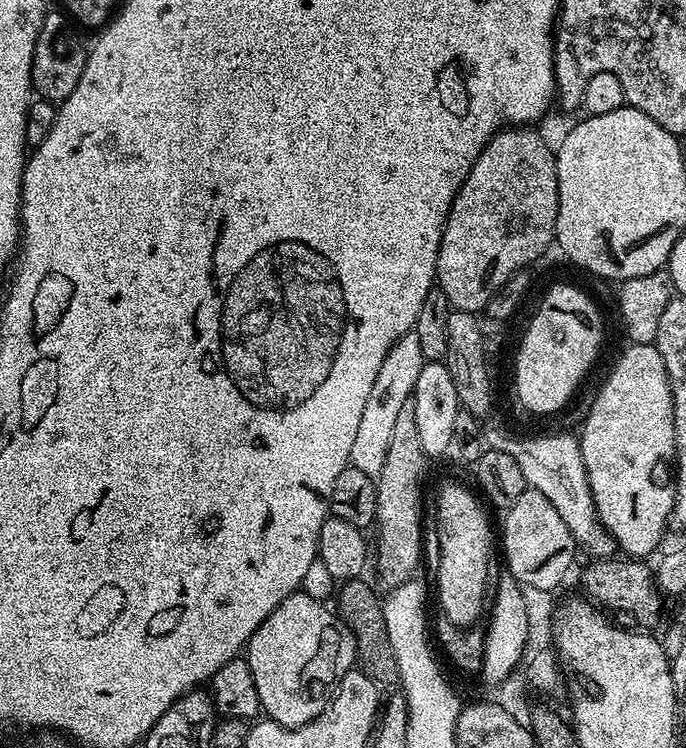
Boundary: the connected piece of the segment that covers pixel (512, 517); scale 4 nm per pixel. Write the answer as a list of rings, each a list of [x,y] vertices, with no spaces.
[[[525,487],[503,516],[502,560],[504,552],[503,563],[506,568],[521,586],[538,587],[546,591],[558,589],[564,575],[572,568],[572,559],[578,555],[574,538],[570,530],[566,530],[566,522],[562,522],[558,510],[554,510],[554,505],[543,494],[538,494],[538,490]]]

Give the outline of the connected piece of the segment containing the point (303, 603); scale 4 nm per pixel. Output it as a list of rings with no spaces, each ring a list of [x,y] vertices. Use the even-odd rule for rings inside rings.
[[[303,590],[290,594],[254,630],[246,645],[246,659],[250,674],[254,674],[254,686],[258,686],[258,698],[263,715],[278,722],[284,728],[301,728],[318,715],[328,704],[328,698],[336,683],[357,663],[356,639],[348,625],[322,600],[310,598]]]

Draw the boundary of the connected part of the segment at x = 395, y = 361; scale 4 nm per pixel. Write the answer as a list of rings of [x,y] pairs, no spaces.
[[[415,330],[407,332],[382,358],[382,366],[378,370],[378,378],[374,378],[374,390],[370,390],[370,398],[366,398],[366,407],[362,409],[362,419],[358,425],[358,435],[354,437],[351,467],[362,470],[362,474],[377,477],[386,463],[386,449],[390,447],[390,437],[394,430],[394,421],[402,411],[402,406],[412,398],[412,391],[418,382],[418,374],[422,374],[422,366],[426,363],[422,354],[422,346],[418,342]]]

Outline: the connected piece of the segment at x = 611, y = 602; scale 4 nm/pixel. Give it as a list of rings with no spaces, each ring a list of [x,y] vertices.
[[[596,558],[584,568],[580,576],[580,584],[584,587],[583,595],[591,598],[601,609],[609,613],[617,612],[626,619],[636,619],[640,626],[656,624],[660,620],[660,600],[662,593],[656,587],[656,578],[651,567],[648,568],[640,558]]]

